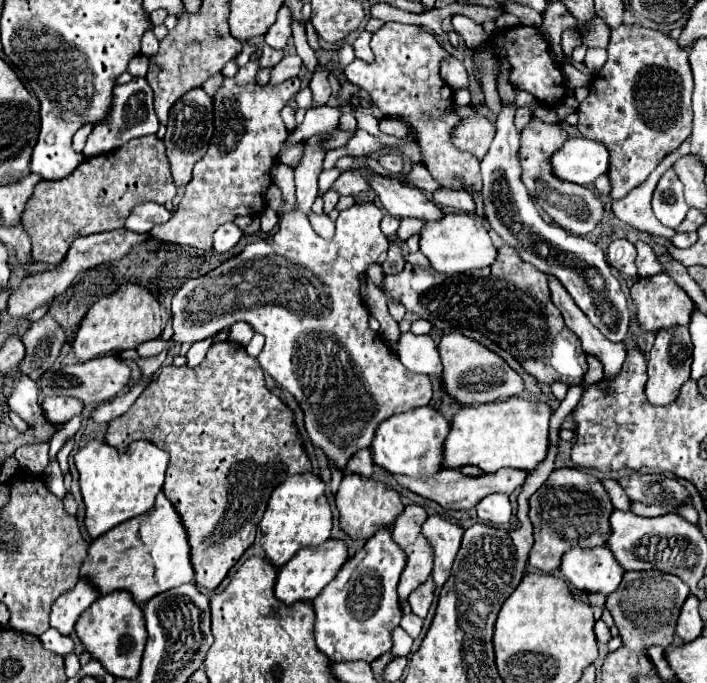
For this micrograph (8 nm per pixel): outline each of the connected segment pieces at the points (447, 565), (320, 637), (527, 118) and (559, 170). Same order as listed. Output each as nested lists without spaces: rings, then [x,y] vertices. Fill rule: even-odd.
[[[429,516],[423,524],[423,534],[429,538],[435,550],[435,566],[433,566],[433,580],[437,588],[449,580],[449,572],[457,550],[461,546],[463,530],[457,524],[451,524],[439,516]]]
[[[383,528],[377,536],[365,542],[363,550],[347,560],[341,572],[333,578],[333,584],[311,602],[315,610],[315,642],[331,662],[373,662],[377,656],[391,650],[391,630],[401,622],[397,596],[401,568],[405,568],[405,554],[393,544],[391,532]]]
[[[527,106],[517,108],[517,112],[515,112],[515,126],[517,126],[517,130],[521,132],[529,122],[531,122],[531,112],[529,112],[529,108],[527,108]]]
[[[569,138],[549,158],[553,176],[573,184],[587,186],[609,170],[609,154],[603,144],[587,138]]]

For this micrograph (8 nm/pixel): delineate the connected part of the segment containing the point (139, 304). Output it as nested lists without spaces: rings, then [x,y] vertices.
[[[129,282],[129,284],[119,286],[113,294],[103,296],[91,304],[89,312],[85,314],[85,318],[79,324],[79,330],[77,330],[77,336],[73,342],[73,352],[83,362],[93,360],[97,356],[115,356],[127,348],[137,348],[141,357],[151,358],[157,356],[165,346],[171,344],[171,340],[167,340],[167,342],[159,340],[161,332],[163,332],[163,326],[161,326],[159,300],[145,286]]]

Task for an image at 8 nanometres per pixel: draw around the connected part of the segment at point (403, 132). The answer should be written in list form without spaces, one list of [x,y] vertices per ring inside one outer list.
[[[381,118],[379,120],[379,130],[383,134],[389,134],[389,136],[397,136],[397,138],[403,138],[407,136],[407,128],[403,122],[399,122],[397,118]]]

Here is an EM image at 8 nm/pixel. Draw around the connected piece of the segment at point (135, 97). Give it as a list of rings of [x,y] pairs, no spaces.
[[[133,78],[131,82],[113,88],[111,108],[109,108],[107,116],[93,126],[93,132],[87,138],[83,154],[87,158],[99,156],[99,154],[111,152],[113,148],[119,148],[121,144],[129,142],[131,138],[157,134],[157,130],[159,130],[159,120],[157,120],[155,110],[153,110],[153,92],[151,92],[151,88],[149,88],[145,78]]]

